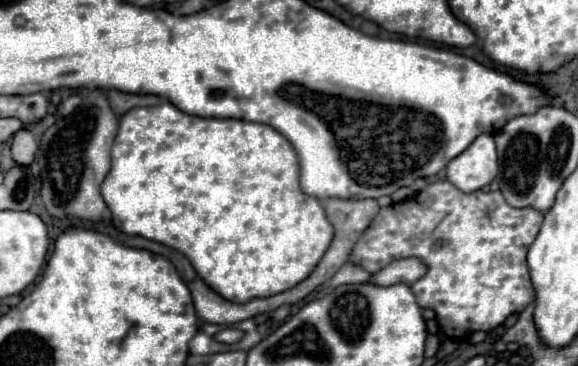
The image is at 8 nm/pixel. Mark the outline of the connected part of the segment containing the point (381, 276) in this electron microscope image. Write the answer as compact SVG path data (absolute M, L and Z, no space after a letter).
M416 257L398 259L398 261L392 261L388 267L384 267L382 271L378 271L372 277L372 283L376 283L376 285L394 285L394 283L412 285L414 281L424 277L426 271L428 271L426 263Z

